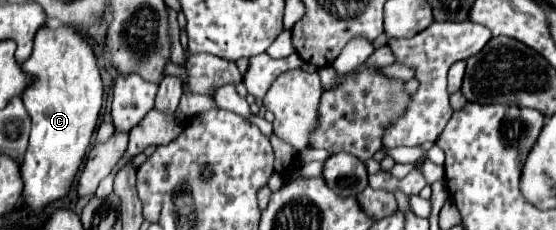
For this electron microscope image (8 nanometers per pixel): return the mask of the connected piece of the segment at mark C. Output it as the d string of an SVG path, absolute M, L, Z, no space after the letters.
M43 24L35 36L33 54L29 56L29 60L25 60L21 64L21 68L27 76L33 78L29 82L29 86L25 88L25 92L21 94L23 104L33 122L29 148L27 148L25 160L21 164L21 176L23 176L23 184L25 184L23 198L31 208L39 210L47 202L63 198L69 192L71 184L75 182L75 176L79 172L79 166L83 164L85 152L89 148L89 140L93 136L93 130L97 126L97 118L99 118L99 112L103 106L103 84L101 84L97 58L95 58L91 44L81 34L81 30L67 26L67 24L59 26L57 30L51 30L47 24Z

